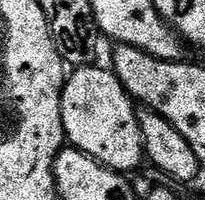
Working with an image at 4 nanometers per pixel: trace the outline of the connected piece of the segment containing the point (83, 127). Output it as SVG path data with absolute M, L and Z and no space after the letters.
M96 67L75 69L65 79L64 92L60 95L64 135L71 147L85 152L98 163L105 164L115 172L132 174L146 160L137 105L115 72L107 67Z

